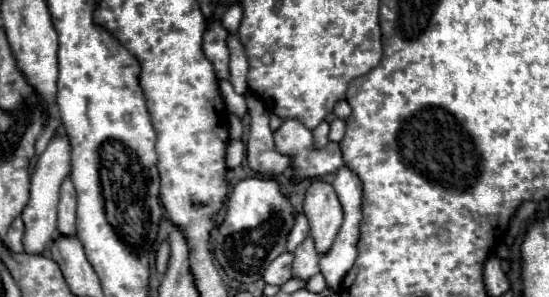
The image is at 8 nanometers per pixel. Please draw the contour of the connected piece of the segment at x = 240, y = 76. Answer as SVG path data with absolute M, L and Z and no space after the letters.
M236 35L228 37L228 49L230 49L230 83L232 83L234 91L242 95L248 89L246 75L248 75L250 65L246 59L246 51Z

